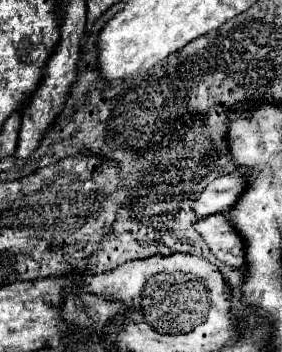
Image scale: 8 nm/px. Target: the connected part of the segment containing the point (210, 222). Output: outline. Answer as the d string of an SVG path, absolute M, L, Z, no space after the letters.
M209 215L193 223L195 231L205 239L211 253L231 265L241 269L241 263L245 263L245 255L241 255L241 241L237 239L237 231L233 231L233 225L223 215Z

